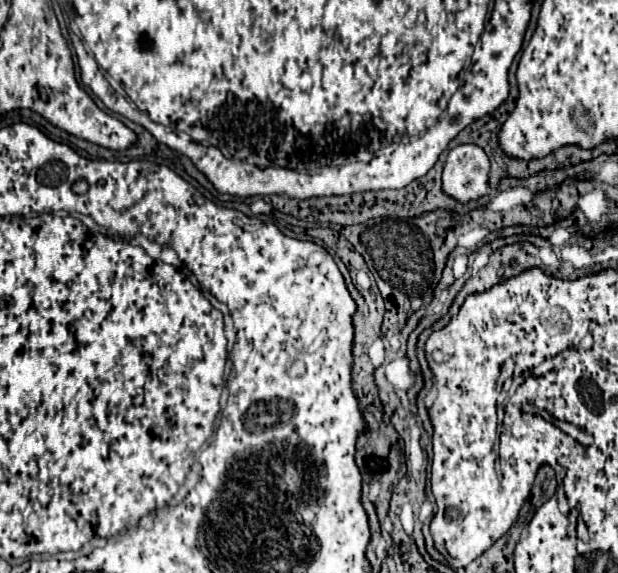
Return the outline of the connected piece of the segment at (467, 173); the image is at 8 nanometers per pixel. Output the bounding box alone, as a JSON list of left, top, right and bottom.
[443,144,490,204]

